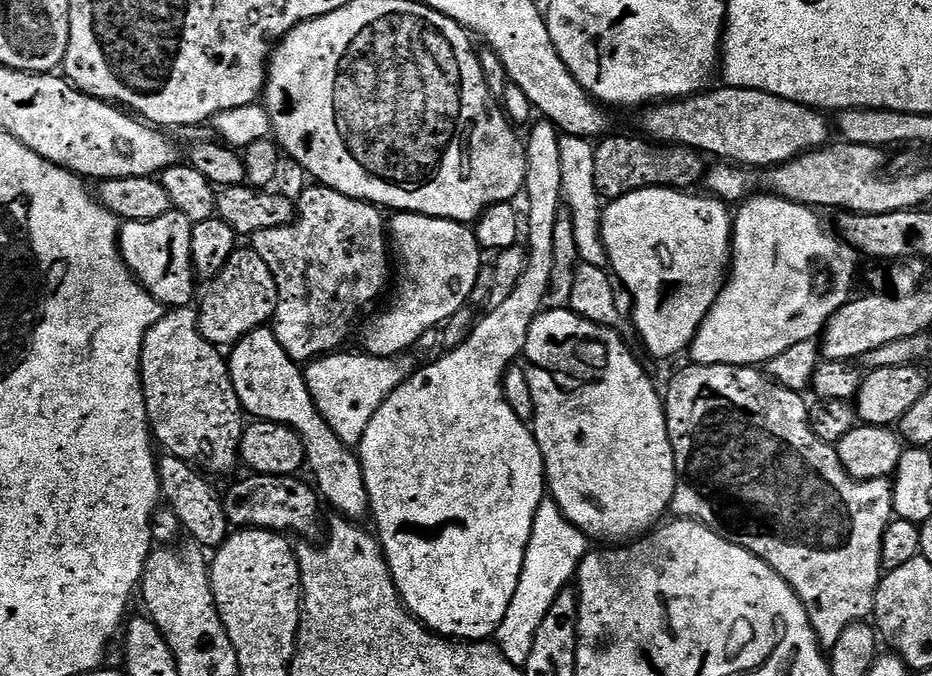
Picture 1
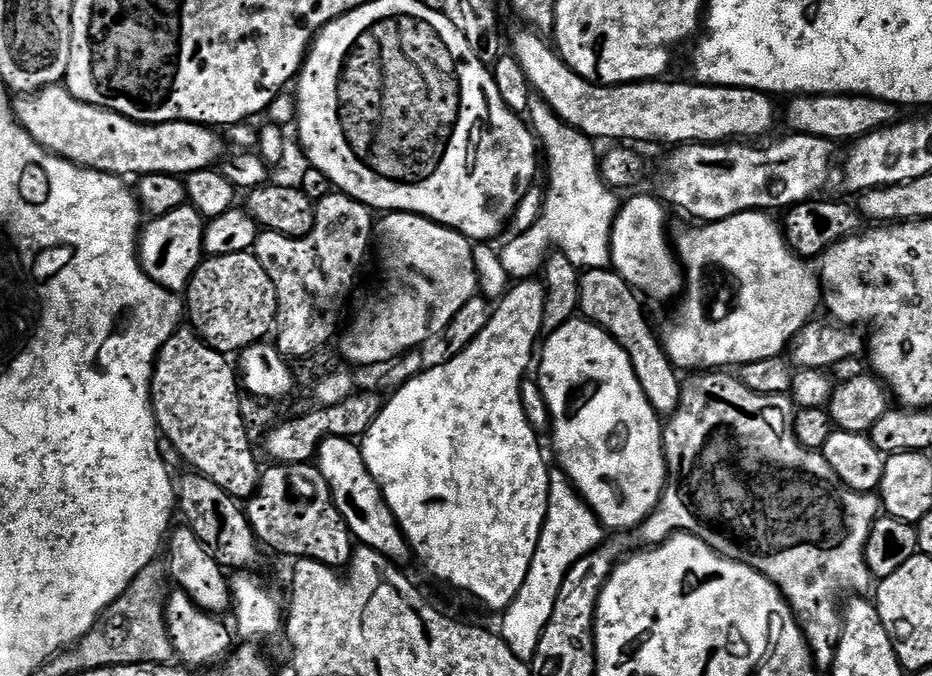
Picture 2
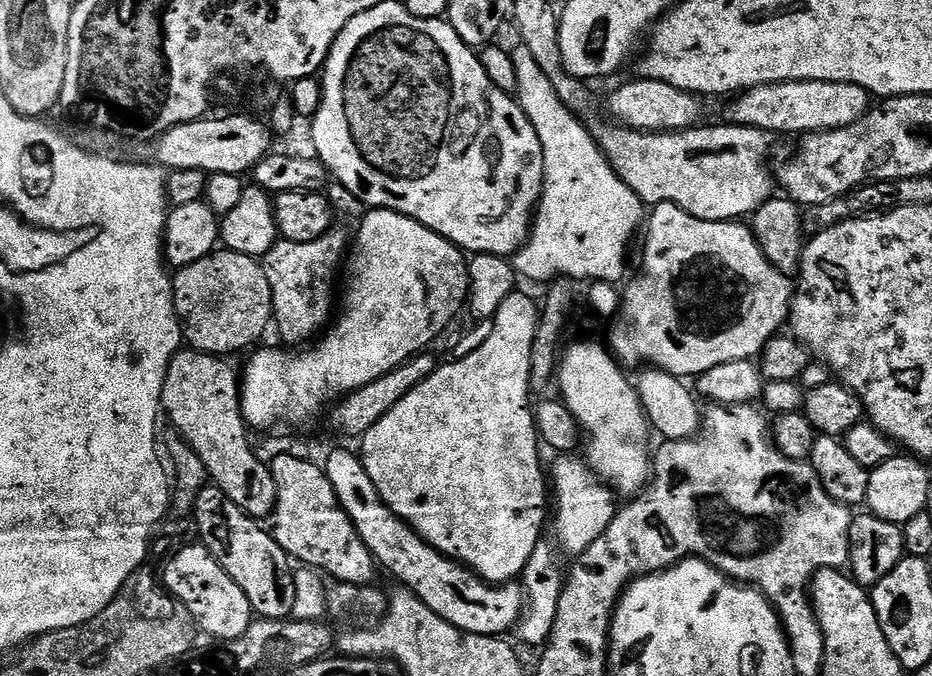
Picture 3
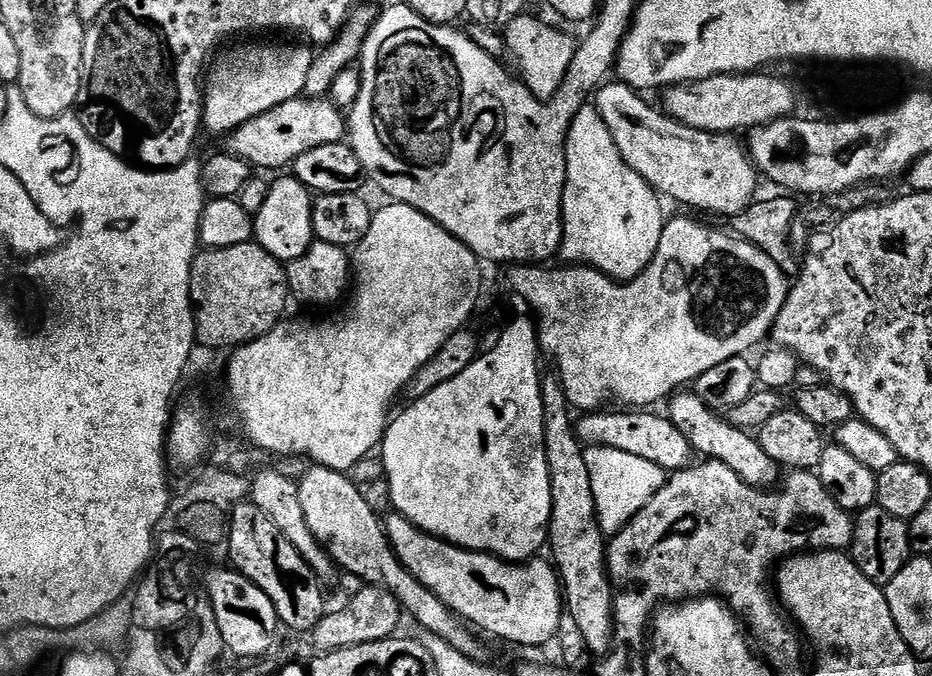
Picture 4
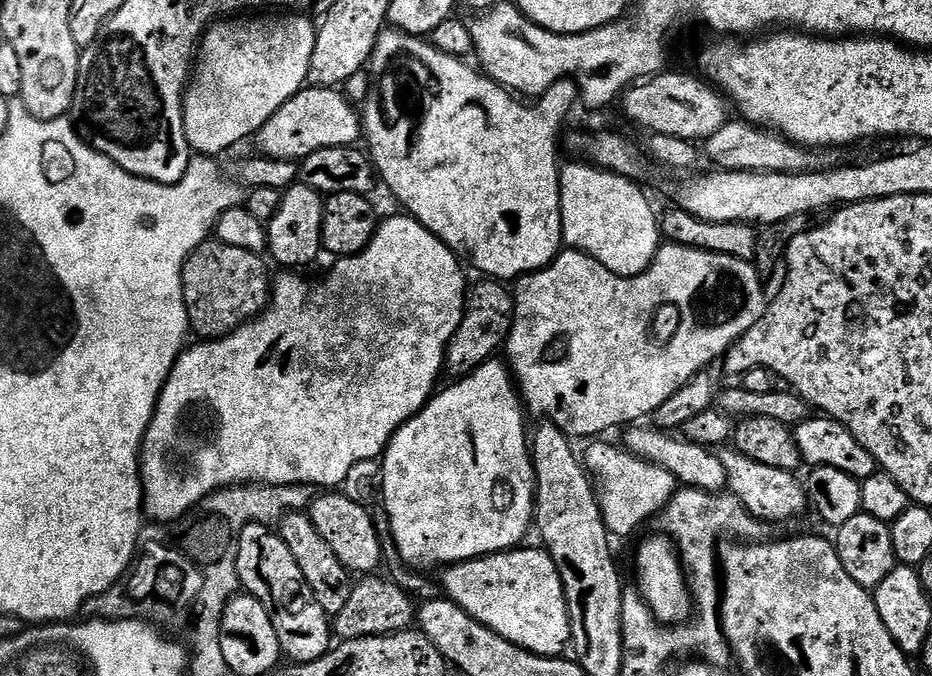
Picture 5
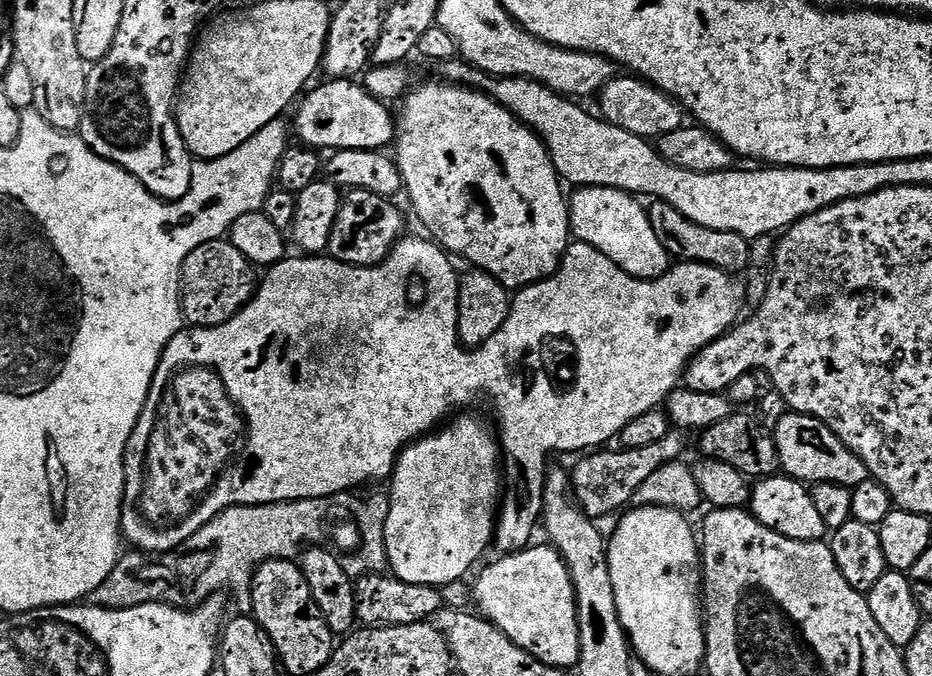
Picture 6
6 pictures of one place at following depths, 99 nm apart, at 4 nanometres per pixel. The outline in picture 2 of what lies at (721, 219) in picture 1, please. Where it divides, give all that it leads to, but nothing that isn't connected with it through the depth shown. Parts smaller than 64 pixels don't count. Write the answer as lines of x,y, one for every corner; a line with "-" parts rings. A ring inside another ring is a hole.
655,195
652,196
632,196
628,201
619,205
616,221
612,223
612,263
611,267
617,272
623,280
626,281
632,288
635,288
641,297
647,298
649,296
652,300
672,300
675,301
681,295
682,289
685,285
684,274
680,267
680,261
677,253
674,251
673,245
670,243
670,236
668,240
668,212
669,209

